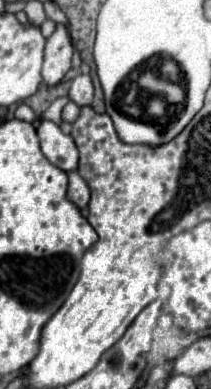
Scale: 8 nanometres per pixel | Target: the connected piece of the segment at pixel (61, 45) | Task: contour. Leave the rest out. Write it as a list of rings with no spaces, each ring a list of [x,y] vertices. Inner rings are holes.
[[[57,26],[51,38],[47,38],[45,46],[45,62],[43,62],[43,82],[47,86],[57,86],[63,76],[71,68],[71,56],[73,56],[73,46],[71,46],[71,36],[65,26]]]

